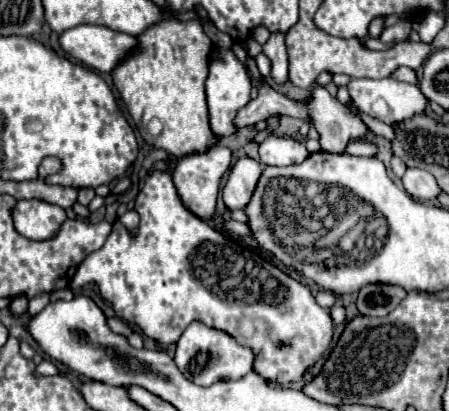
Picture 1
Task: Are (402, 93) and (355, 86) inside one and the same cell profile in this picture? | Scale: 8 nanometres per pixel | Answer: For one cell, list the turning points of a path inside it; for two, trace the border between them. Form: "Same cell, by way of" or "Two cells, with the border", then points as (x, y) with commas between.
Same cell, by way of (379, 89)

